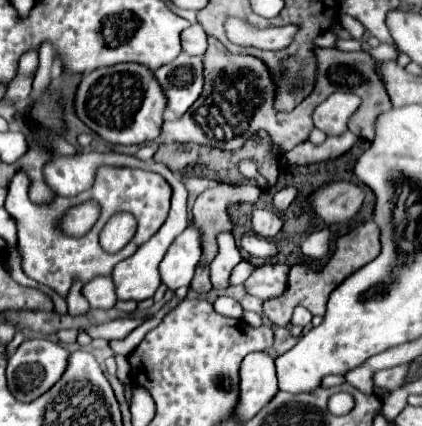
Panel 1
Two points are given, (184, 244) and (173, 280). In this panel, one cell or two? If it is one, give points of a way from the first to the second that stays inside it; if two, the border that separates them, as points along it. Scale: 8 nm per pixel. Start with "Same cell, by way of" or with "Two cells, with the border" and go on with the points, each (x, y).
Same cell, by way of (191, 257)

